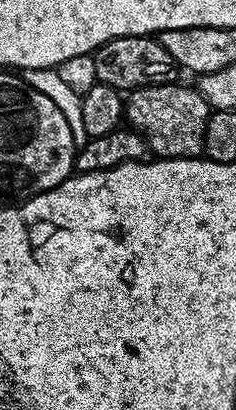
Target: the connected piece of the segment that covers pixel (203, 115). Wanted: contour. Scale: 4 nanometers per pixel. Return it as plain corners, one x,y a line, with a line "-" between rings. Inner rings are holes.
183,83
163,84
162,86
146,86
134,88
127,93
124,101
124,119
127,127
133,128
147,142
149,153
160,158
196,158
204,151
206,138
206,122
209,106
202,94
195,87
183,88

